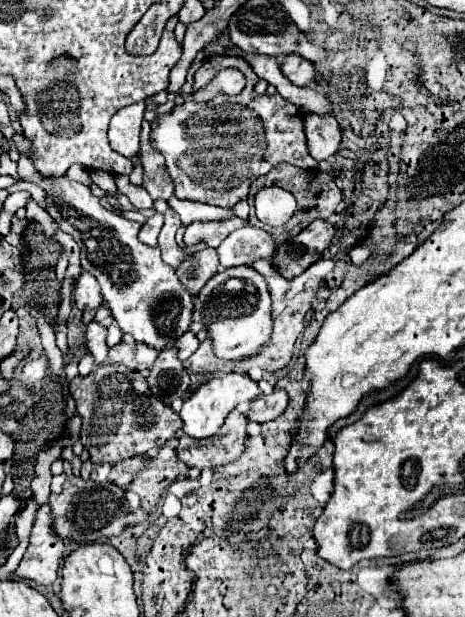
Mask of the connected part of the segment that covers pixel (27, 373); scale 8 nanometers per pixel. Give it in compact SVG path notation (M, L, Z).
M45 356L27 362L27 364L21 368L21 372L19 372L19 376L17 376L17 382L19 382L21 386L25 386L25 388L31 388L35 382L39 382L41 378L45 378L47 366L49 366L49 364L47 364L47 358L45 358Z

